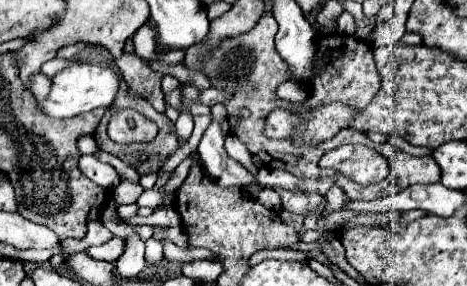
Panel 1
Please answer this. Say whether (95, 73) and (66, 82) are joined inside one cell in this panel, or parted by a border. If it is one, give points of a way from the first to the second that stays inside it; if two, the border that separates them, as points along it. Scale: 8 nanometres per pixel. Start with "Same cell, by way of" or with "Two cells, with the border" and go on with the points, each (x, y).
Same cell, by way of (83, 82)

